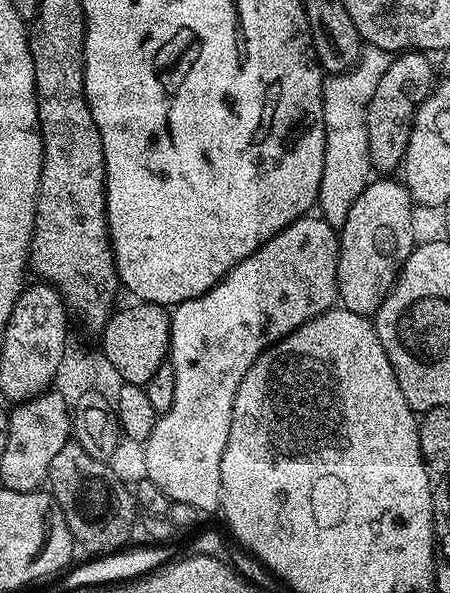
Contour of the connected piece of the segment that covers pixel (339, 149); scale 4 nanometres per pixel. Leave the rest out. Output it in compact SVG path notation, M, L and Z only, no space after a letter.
M369 46L353 69L324 79L321 95L325 125L325 155L323 156L323 180L319 184L317 193L317 206L320 217L334 228L341 227L347 220L347 212L351 212L351 204L359 200L359 196L371 181L367 104L371 104L371 96L375 96L375 88L393 59L394 55L390 51Z

